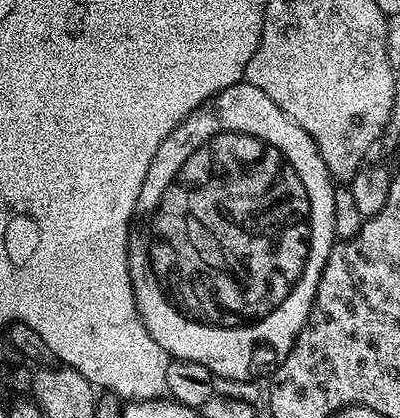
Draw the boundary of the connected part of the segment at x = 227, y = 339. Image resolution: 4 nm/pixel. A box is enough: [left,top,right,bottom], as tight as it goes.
[129,82,337,381]

